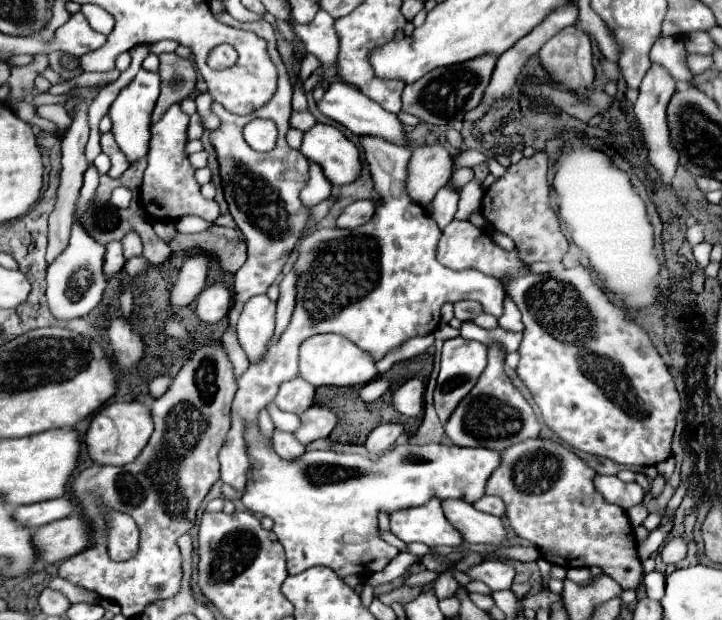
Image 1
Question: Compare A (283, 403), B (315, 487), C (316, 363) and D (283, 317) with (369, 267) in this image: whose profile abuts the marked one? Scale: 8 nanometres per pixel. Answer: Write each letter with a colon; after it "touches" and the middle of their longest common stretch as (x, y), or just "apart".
A: touches (281, 383)
B: touches (244, 445)
C: touches (336, 333)
D: touches (294, 306)

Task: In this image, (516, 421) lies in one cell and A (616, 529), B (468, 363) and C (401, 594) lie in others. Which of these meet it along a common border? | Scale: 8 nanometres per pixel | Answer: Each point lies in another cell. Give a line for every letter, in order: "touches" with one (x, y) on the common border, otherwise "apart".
A: touches (520, 442)
B: touches (472, 388)
C: apart

